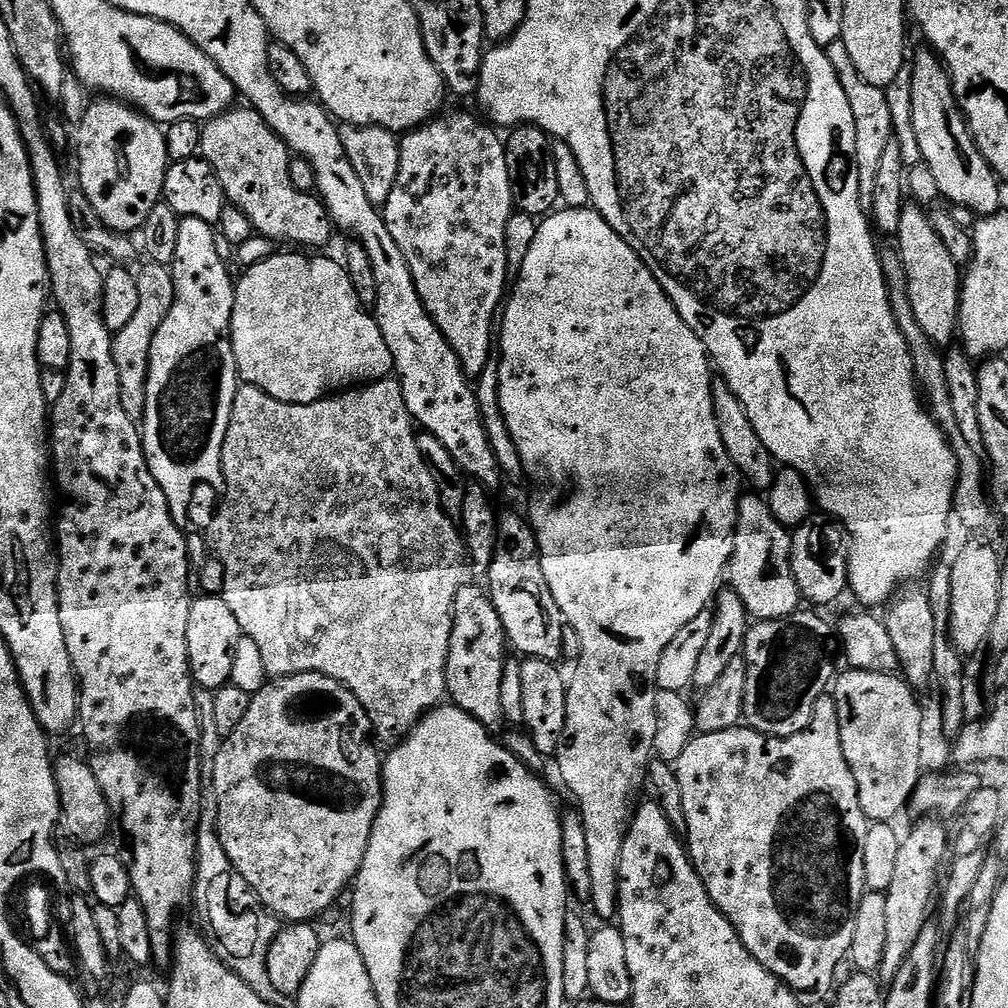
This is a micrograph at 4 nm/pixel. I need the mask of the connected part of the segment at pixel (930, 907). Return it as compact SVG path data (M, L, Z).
M924 818L912 833L905 835L900 842L898 858L895 860L894 878L891 879L886 898L886 954L882 954L882 962L878 969L881 981L890 982L898 974L902 962L906 962L906 954L914 950L914 942L918 942L918 934L930 922L934 912L934 901L938 896L938 885L942 880L942 869L948 856L948 832L943 823L932 818Z

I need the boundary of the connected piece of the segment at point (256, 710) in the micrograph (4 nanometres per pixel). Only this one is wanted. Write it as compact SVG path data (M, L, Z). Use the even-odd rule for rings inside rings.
M299 672L297 676L286 676L275 682L268 682L260 692L252 696L252 701L241 724L223 741L214 762L214 774L210 781L211 787L218 798L218 824L222 846L228 855L235 875L251 891L267 911L279 917L284 922L312 922L320 918L325 910L337 903L340 892L347 889L360 875L360 867L366 858L366 850L372 841L374 822L380 813L384 801L384 773L382 771L382 756L368 745L367 732L370 732L368 715L363 706L334 678L317 672ZM303 712L324 712L317 720L299 720Z

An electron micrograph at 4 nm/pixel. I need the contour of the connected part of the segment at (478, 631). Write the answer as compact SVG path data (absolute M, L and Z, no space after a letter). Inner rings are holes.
M461 586L452 615L450 654L444 667L448 687L446 696L455 707L470 714L470 718L493 734L499 733L506 724L502 710L502 674L509 656L503 624L489 593L483 587Z

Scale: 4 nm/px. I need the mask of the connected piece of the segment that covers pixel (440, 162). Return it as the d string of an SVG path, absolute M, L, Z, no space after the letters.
M452 112L449 116L444 115L437 115L427 124L413 128L411 132L403 133L402 139L399 141L398 178L394 182L389 200L382 207L382 215L386 222L386 230L390 230L394 242L398 242L398 250L402 250L402 254L410 266L410 274L414 278L418 298L422 298L422 306L428 311L428 317L438 326L438 330L442 330L446 342L450 342L454 354L460 360L464 375L469 378L477 378L486 369L487 360L494 353L494 325L497 323L498 313L505 303L506 289L510 284L508 251L506 250L506 222L512 217L514 211L510 170L507 169L505 141L501 137L496 137L497 129L495 127L489 126L483 119L475 120L468 112Z

